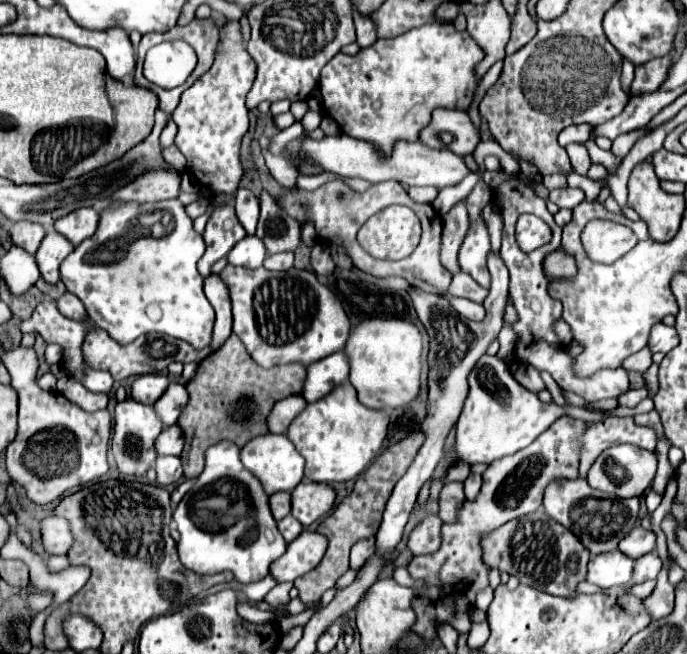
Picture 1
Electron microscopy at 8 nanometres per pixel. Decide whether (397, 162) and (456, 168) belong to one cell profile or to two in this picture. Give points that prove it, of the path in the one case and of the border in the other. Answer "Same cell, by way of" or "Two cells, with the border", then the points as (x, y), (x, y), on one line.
Same cell, by way of (427, 166)

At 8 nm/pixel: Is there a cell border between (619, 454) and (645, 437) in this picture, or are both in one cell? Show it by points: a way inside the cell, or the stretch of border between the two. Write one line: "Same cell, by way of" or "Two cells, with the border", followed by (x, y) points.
Two cells, with the border (587, 478), (588, 471), (596, 462), (596, 459), (606, 449), (612, 447), (612, 445), (632, 444), (654, 452)

